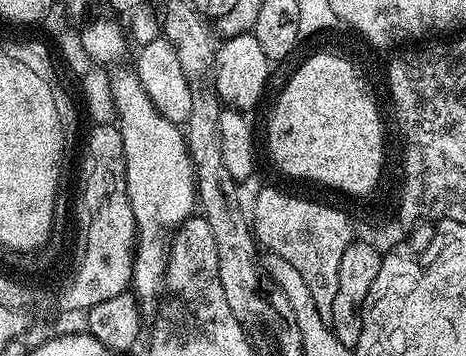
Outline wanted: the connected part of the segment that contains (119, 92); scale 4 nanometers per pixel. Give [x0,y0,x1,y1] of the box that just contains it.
[109,68,199,303]

